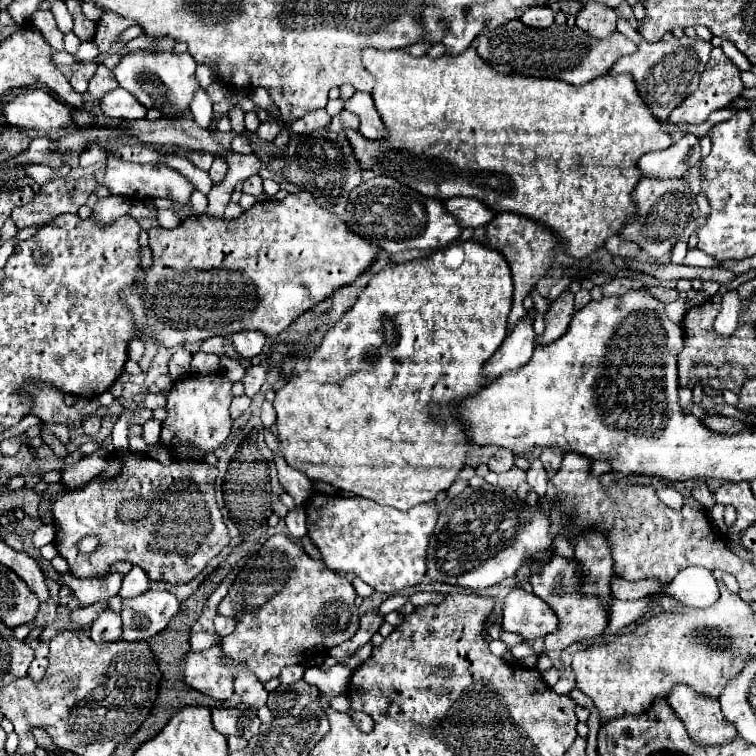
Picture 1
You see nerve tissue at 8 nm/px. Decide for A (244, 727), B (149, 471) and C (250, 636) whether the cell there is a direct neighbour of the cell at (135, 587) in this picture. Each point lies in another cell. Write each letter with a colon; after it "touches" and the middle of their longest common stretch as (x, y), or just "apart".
A: apart
B: touches (142, 570)
C: apart

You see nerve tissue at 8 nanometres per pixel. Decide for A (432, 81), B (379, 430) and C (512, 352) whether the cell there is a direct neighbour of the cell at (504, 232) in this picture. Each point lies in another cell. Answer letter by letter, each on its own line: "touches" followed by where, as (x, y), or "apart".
A: touches (533, 220)
B: touches (511, 276)
C: touches (517, 321)

